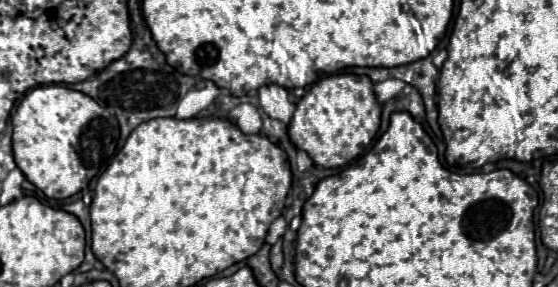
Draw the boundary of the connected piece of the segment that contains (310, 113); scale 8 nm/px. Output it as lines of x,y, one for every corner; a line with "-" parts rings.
328,75
314,83
296,105
288,125
292,143
306,151
316,165
342,167
362,155
380,127
380,103
366,75

